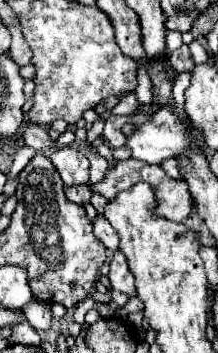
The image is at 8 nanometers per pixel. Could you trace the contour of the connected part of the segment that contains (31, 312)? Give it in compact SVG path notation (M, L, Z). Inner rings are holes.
M31 300L27 306L25 306L25 318L31 322L31 326L39 328L39 330L49 330L51 328L51 312L49 312L49 304L45 302L39 302L39 300Z

